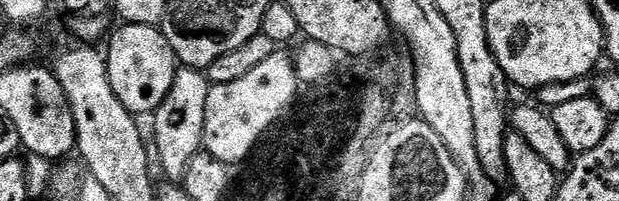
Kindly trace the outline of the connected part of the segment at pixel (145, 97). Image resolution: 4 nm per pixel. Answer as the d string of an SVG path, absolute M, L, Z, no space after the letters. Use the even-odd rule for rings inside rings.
M128 24L120 27L108 39L107 61L109 63L109 83L119 96L119 104L127 108L134 116L152 116L167 100L167 92L171 92L171 84L179 69L177 53L171 48L167 36L157 26L147 24Z

